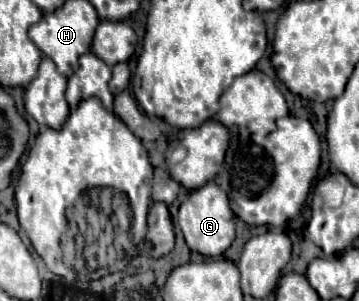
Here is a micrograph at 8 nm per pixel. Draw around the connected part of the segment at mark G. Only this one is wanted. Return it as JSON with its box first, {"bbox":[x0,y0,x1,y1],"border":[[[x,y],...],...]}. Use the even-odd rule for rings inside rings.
{"bbox":[179,182,235,258],"border":[[[215,182],[193,190],[189,198],[179,206],[179,226],[187,246],[203,256],[219,258],[235,240],[235,214],[229,208],[227,194]]]}

